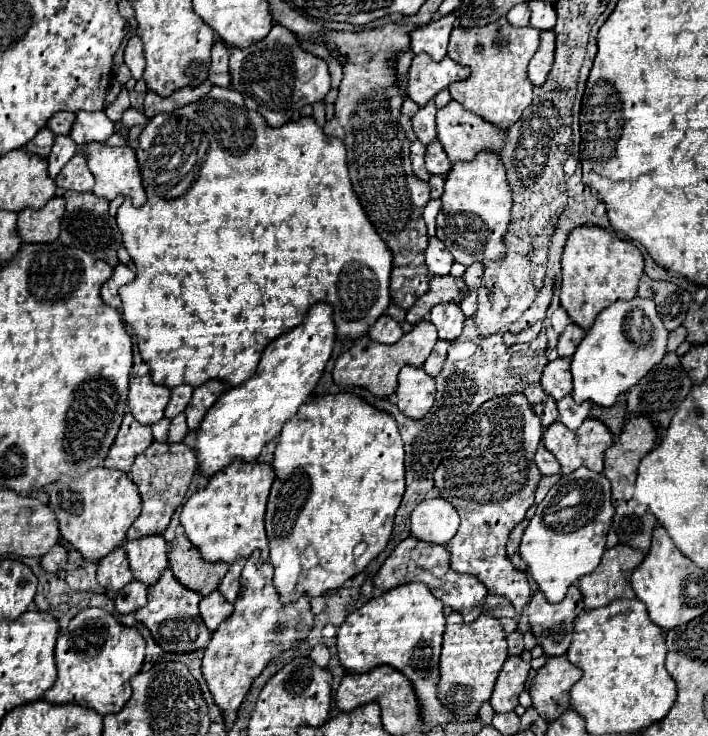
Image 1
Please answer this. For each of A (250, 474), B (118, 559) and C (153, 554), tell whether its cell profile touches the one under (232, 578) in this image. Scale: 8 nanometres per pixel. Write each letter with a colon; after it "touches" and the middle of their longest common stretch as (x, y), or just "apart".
A: touches (237, 559)
B: apart
C: apart

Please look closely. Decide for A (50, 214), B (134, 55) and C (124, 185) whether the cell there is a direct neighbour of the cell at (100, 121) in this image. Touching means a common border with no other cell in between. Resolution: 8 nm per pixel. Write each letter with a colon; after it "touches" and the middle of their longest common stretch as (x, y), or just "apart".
A: apart
B: apart
C: touches (93, 142)

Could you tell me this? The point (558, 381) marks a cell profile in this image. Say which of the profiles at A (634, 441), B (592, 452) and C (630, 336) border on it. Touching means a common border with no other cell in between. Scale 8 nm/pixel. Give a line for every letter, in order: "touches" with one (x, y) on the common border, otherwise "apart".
A: apart
B: apart
C: touches (571, 375)

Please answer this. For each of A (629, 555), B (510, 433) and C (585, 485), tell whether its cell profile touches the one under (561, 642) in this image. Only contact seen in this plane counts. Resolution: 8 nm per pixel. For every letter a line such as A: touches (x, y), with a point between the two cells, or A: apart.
A: touches (581, 594)
B: touches (527, 603)
C: touches (557, 601)

